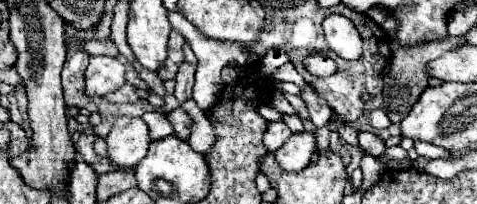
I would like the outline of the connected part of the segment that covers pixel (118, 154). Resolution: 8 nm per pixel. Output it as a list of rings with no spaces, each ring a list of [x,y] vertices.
[[[120,116],[106,136],[108,160],[114,168],[134,168],[148,152],[150,136],[142,118]]]

